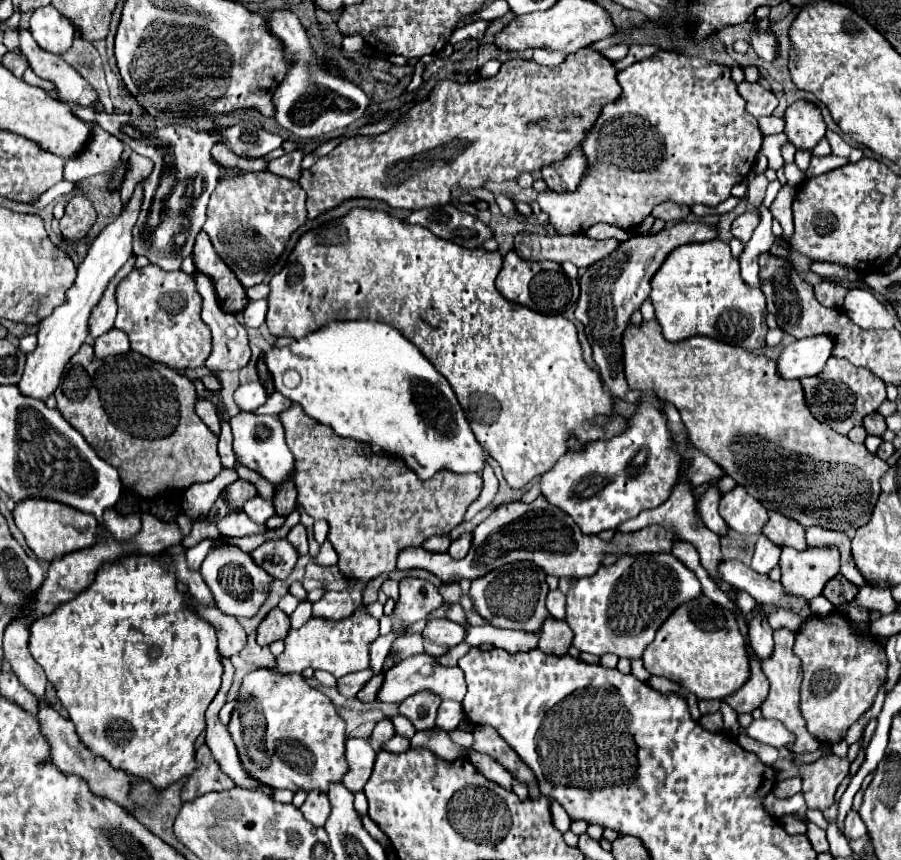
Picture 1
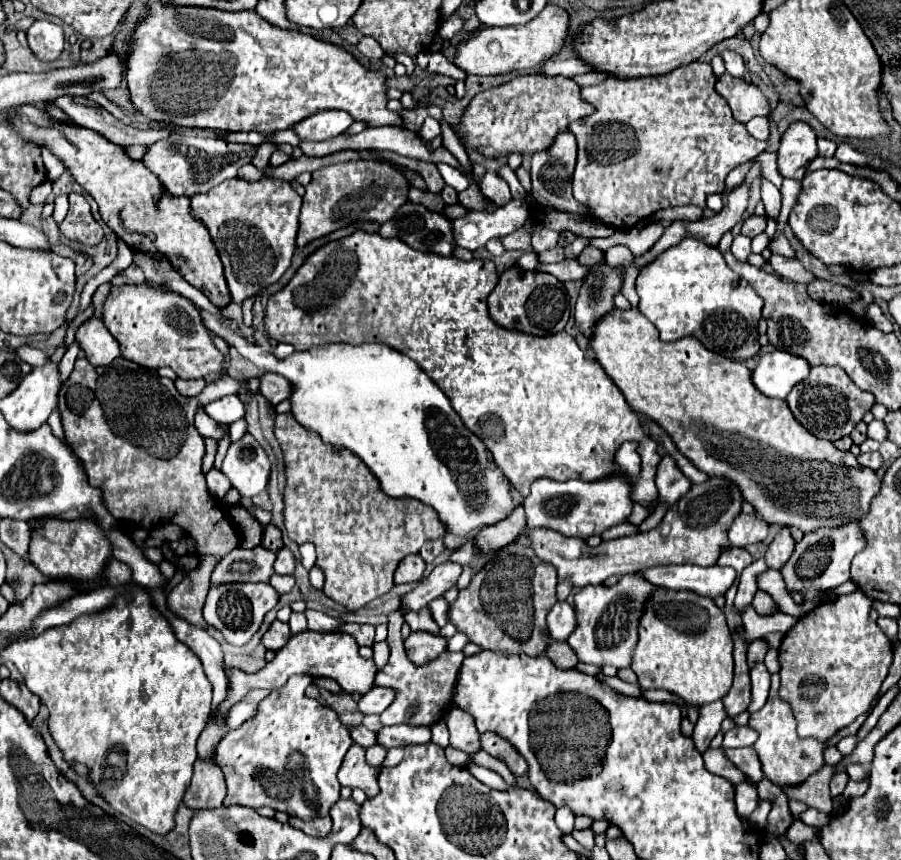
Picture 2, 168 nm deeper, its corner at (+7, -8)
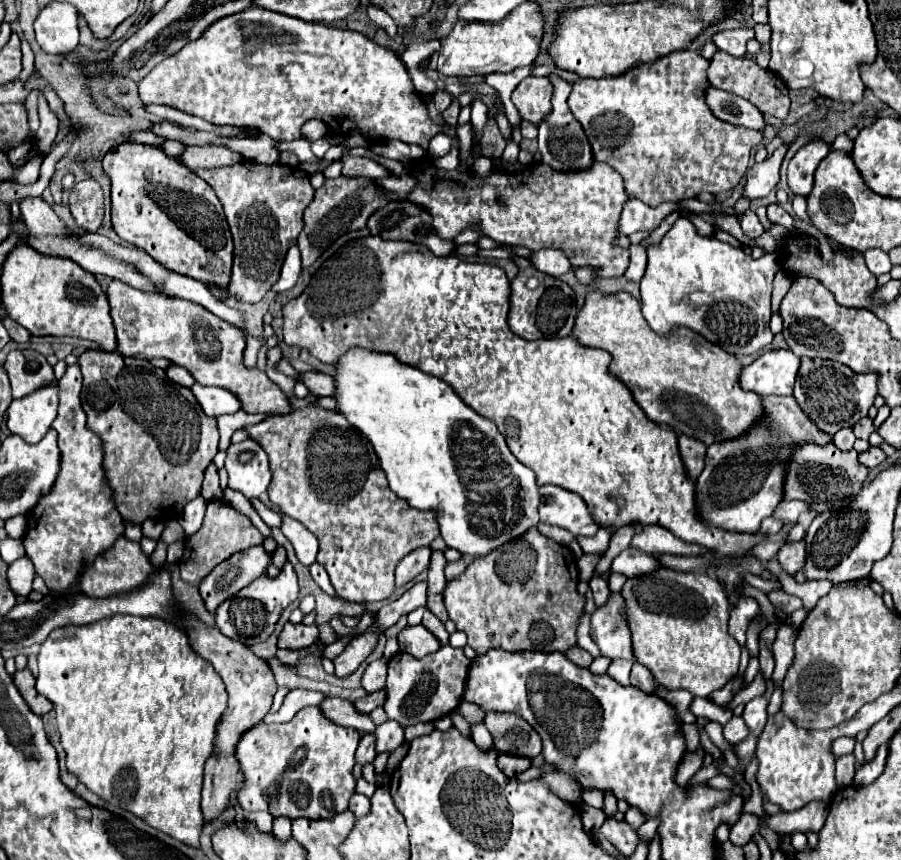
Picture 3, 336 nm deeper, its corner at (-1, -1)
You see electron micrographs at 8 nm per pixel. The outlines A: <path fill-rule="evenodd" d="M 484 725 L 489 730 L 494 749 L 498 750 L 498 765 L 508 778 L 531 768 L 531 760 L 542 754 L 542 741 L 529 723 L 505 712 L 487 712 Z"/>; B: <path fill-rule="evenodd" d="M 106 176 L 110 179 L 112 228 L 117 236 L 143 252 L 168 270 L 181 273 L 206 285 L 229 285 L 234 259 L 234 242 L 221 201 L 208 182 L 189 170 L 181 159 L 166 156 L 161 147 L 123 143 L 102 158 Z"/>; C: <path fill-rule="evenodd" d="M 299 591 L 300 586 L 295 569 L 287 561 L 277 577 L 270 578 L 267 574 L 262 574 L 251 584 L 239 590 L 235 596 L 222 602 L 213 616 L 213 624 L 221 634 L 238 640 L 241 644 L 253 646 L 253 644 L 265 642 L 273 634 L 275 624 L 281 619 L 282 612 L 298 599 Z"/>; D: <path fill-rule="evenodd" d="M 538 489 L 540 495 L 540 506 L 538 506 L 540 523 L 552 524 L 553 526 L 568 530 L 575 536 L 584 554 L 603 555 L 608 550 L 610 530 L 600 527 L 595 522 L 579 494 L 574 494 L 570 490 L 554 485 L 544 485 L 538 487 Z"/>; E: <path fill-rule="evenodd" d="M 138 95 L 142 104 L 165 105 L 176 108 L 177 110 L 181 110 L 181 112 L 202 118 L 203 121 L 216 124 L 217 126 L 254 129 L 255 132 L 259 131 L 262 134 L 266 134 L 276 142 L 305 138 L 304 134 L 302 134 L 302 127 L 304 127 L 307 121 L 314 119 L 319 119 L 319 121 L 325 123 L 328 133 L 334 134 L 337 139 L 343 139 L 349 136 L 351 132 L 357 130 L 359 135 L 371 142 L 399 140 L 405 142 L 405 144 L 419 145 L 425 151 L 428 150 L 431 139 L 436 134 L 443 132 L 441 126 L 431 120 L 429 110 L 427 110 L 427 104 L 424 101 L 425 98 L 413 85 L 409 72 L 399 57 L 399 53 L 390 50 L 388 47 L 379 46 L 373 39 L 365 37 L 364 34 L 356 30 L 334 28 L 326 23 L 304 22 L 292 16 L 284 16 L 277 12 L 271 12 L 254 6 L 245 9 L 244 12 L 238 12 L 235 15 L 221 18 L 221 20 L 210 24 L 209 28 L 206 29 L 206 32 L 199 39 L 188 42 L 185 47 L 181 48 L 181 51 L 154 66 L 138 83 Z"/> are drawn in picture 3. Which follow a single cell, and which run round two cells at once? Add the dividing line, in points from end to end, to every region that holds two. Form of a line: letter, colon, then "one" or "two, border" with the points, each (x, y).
A: two, border (499, 753), (521, 755), (531, 759)
B: one
C: one
D: two, border (600, 527), (592, 535), (575, 537)
E: one

